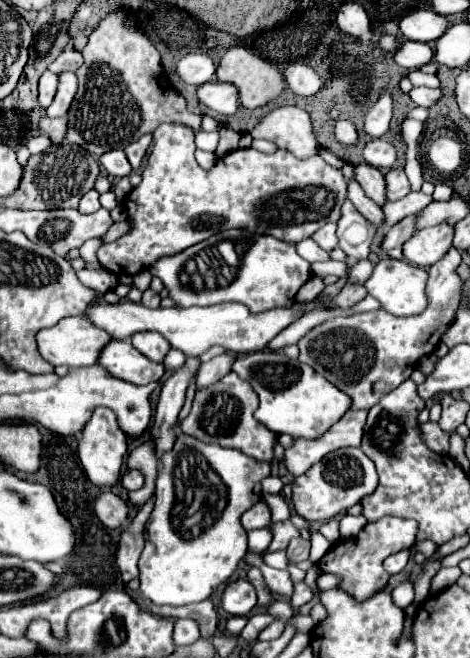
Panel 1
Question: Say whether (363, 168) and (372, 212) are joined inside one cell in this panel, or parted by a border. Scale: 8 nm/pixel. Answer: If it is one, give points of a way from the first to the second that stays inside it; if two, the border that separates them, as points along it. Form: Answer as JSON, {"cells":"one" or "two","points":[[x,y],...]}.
{"cells":"two","points":[[354,178],[360,183],[366,195],[369,195],[370,199],[373,199],[381,206]]}

